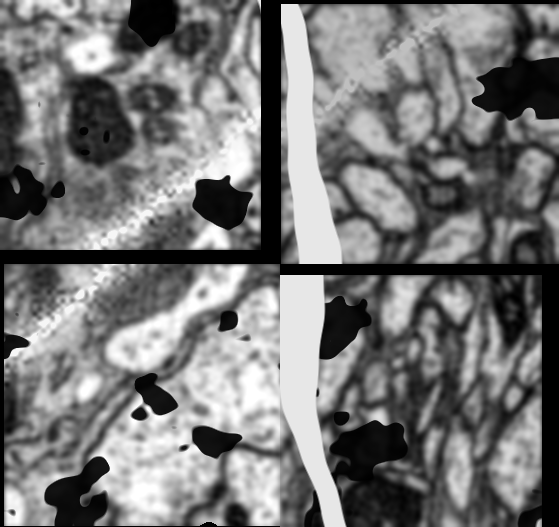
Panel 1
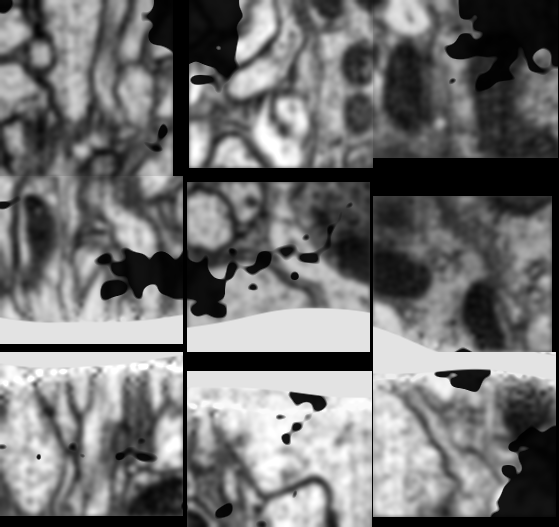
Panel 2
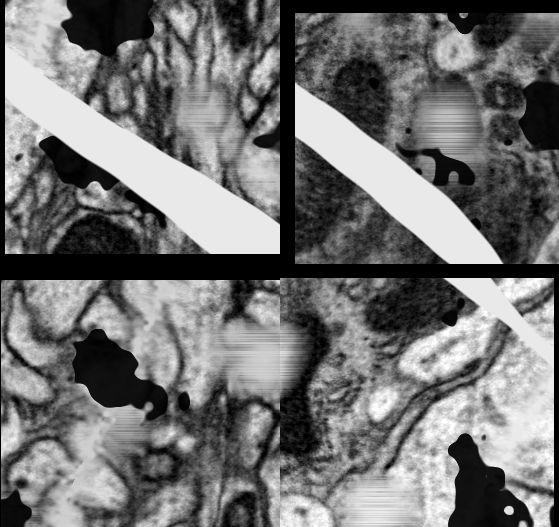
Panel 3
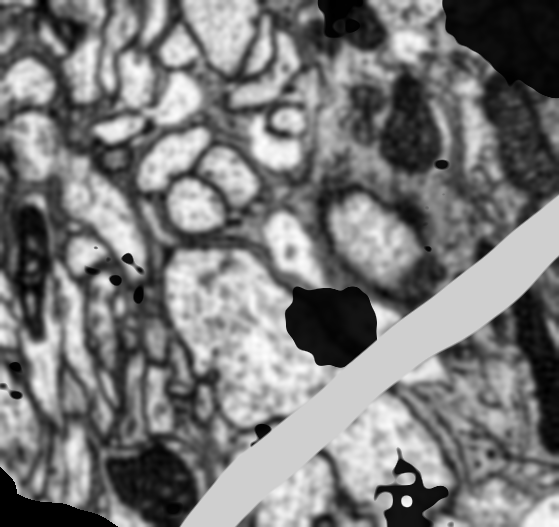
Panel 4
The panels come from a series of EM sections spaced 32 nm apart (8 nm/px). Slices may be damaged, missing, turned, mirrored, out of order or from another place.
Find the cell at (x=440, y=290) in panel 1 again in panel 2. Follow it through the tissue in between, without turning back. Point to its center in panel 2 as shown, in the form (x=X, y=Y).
(x=87, y=258)

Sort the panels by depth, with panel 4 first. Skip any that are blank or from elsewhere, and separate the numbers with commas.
4, 1, 3, 2

